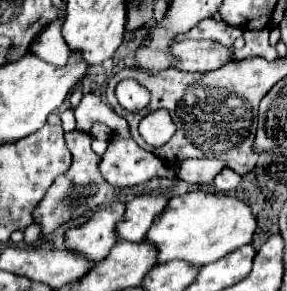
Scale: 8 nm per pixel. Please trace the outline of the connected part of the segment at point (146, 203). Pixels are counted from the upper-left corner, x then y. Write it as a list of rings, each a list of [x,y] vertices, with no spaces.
[[[144,194],[144,196],[136,196],[126,204],[126,214],[118,224],[118,234],[122,236],[122,240],[128,242],[142,242],[144,234],[148,234],[148,226],[152,226],[152,218],[156,218],[156,214],[160,210],[164,210],[168,202],[168,196],[164,194]]]

